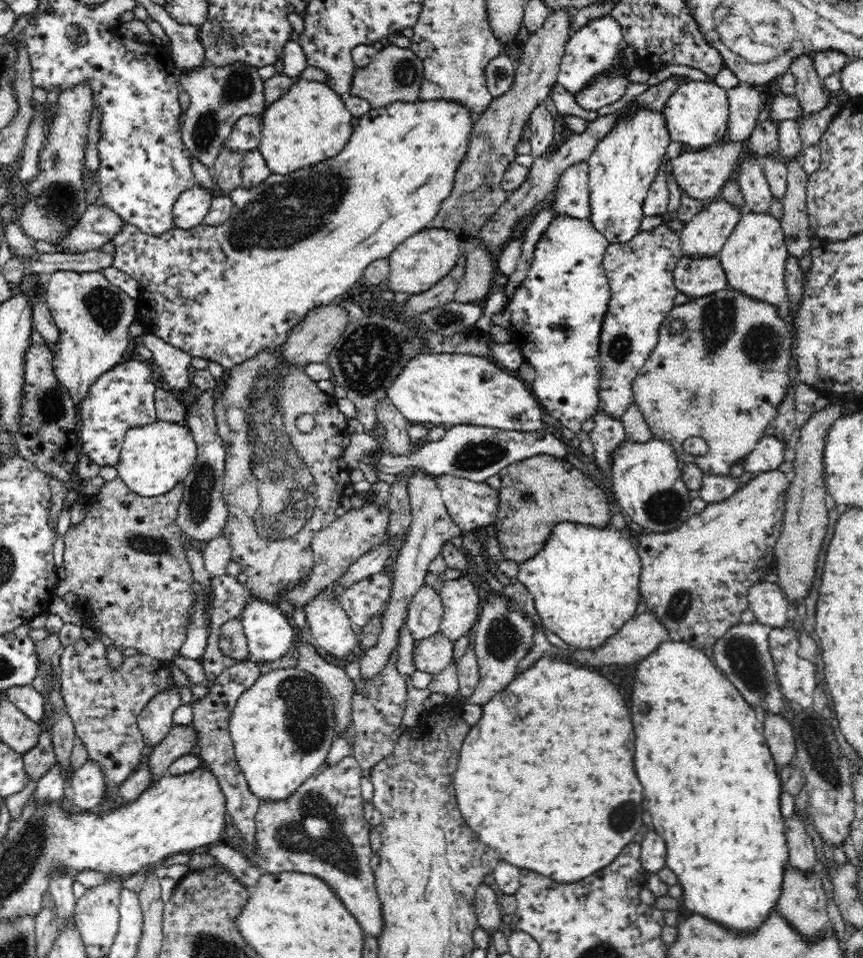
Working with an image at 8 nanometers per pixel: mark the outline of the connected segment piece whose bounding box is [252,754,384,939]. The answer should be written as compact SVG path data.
M353 754L342 759L334 767L326 767L324 764L318 768L317 773L308 778L288 800L282 800L282 802L260 800L256 814L252 863L262 872L270 874L300 872L325 880L342 898L348 910L358 918L364 932L378 939L384 932L384 915L382 915L382 903L375 885L375 874L368 865L372 860L370 834L374 826L366 820L360 807L361 765Z

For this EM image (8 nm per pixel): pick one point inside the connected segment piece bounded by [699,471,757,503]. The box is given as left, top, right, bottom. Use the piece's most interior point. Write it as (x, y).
(715, 488)

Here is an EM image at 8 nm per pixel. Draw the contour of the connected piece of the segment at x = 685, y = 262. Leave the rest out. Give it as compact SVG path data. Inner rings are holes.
M718 255L682 256L675 266L673 277L680 293L702 298L729 287L726 271Z

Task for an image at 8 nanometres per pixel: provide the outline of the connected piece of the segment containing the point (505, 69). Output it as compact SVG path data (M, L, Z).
M505 54L490 59L485 68L485 79L493 97L502 96L511 89L516 69L517 61L510 60Z

